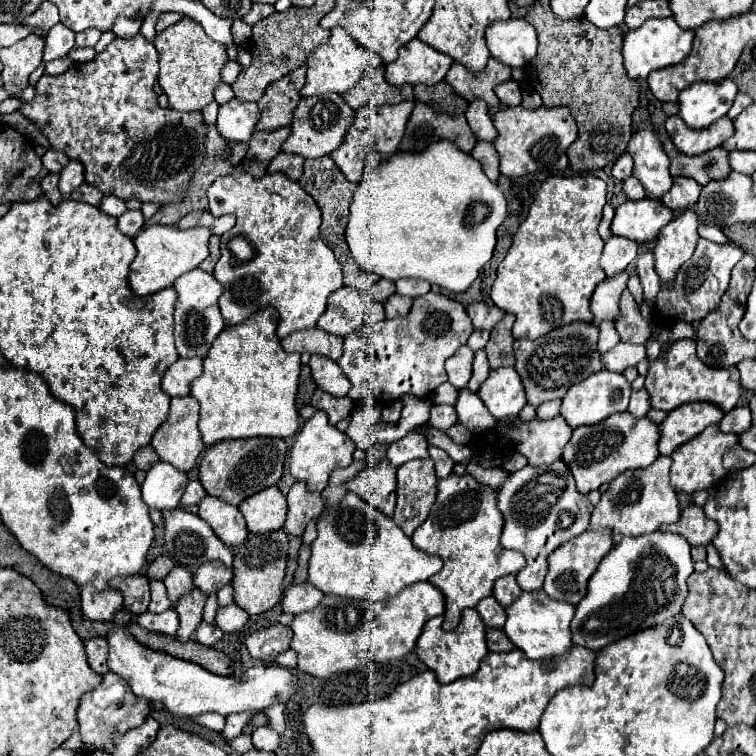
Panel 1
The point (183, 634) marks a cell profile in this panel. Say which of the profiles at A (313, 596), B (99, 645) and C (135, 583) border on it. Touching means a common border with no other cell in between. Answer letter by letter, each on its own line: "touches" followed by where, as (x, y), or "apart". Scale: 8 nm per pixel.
A: apart
B: apart
C: apart

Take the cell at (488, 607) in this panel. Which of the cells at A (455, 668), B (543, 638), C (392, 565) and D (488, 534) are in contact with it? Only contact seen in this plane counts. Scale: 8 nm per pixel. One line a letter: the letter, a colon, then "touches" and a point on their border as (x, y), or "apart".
A: touches (480, 617)
B: touches (505, 618)
C: apart
D: touches (482, 598)

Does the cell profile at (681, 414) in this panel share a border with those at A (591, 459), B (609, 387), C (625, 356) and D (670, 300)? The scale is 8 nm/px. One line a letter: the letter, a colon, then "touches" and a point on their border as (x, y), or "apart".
A: touches (658, 439)
B: apart
C: apart
D: apart

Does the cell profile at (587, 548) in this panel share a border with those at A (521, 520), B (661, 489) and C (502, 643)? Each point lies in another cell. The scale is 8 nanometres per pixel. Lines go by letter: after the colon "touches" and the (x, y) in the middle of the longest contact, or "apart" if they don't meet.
A: touches (554, 551)
B: touches (604, 529)
C: apart

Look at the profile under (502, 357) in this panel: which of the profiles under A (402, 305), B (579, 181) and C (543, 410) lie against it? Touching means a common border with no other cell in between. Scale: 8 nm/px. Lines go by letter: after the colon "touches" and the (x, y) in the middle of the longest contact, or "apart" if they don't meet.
A: apart
B: touches (513, 322)
C: apart

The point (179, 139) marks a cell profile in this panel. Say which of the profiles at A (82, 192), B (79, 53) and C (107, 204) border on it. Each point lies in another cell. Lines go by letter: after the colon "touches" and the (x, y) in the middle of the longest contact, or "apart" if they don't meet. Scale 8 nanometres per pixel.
A: touches (95, 185)
B: touches (85, 62)
C: touches (115, 196)

